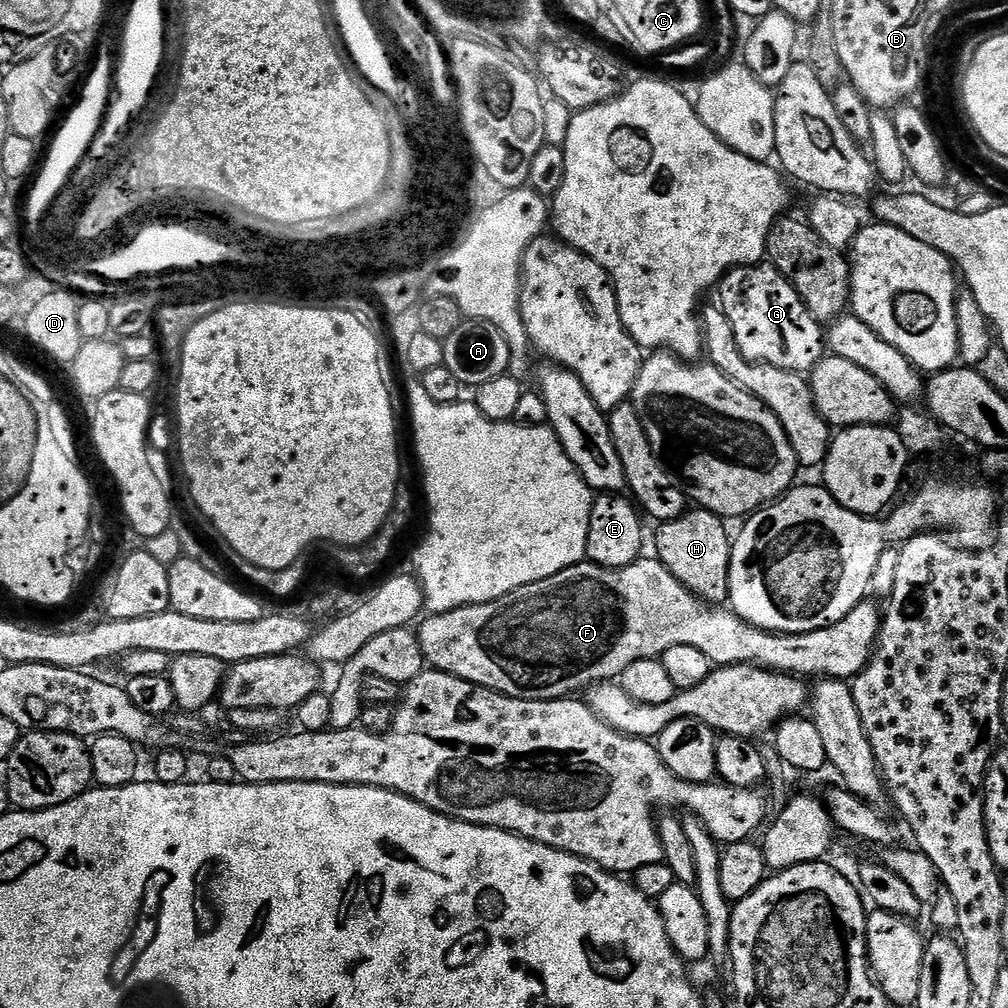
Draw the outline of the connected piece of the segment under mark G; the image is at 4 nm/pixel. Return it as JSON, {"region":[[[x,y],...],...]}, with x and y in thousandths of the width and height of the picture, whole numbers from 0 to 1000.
{"region":[[[755,260],[741,266],[728,266],[724,270],[719,270],[717,277],[713,279],[713,286],[713,305],[718,307],[720,315],[728,327],[732,347],[736,347],[741,357],[772,363],[776,367],[802,371],[818,352],[819,329],[814,318],[808,316],[804,308],[800,308],[796,296],[790,291],[782,275],[766,265],[765,261]]]}

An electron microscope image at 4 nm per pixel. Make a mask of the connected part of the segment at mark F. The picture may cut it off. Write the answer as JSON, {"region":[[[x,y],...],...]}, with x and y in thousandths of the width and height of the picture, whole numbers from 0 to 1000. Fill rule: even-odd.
{"region":[[[636,554],[629,557],[628,560],[622,560],[616,563],[598,563],[596,560],[586,558],[576,558],[567,560],[562,565],[550,569],[546,573],[538,573],[538,577],[526,577],[526,581],[514,581],[506,589],[494,593],[490,597],[481,599],[467,599],[461,603],[451,603],[445,607],[426,610],[426,615],[418,614],[416,616],[415,630],[417,633],[417,644],[421,650],[422,656],[432,666],[441,667],[447,671],[458,673],[467,679],[473,679],[475,683],[484,683],[487,687],[496,687],[500,690],[509,690],[515,694],[555,694],[557,692],[566,691],[576,683],[582,684],[592,677],[607,677],[615,672],[617,665],[625,661],[625,657],[634,655],[645,655],[658,652],[659,646],[665,641],[688,641],[700,649],[700,653],[706,656],[710,661],[721,661],[724,659],[745,659],[751,663],[760,663],[764,667],[777,667],[779,669],[789,669],[794,673],[813,673],[821,672],[827,675],[844,676],[845,672],[850,671],[852,667],[861,659],[861,653],[865,649],[869,638],[869,630],[873,627],[873,616],[875,614],[874,604],[868,603],[862,597],[854,597],[839,613],[835,613],[830,619],[822,619],[820,623],[813,623],[807,627],[787,627],[779,629],[777,627],[761,627],[755,623],[749,623],[747,619],[741,619],[736,612],[731,611],[729,607],[718,601],[707,601],[693,595],[688,588],[681,585],[665,565],[653,554]]]}

